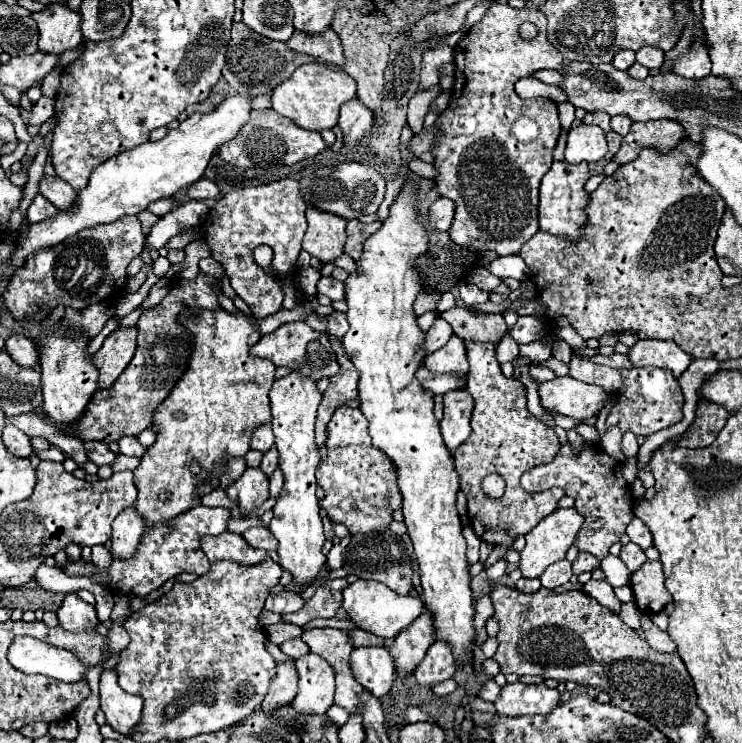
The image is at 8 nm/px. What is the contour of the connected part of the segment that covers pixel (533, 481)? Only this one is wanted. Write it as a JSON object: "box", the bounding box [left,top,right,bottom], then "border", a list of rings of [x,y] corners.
{"box":[522,442,634,560],"border":[[[566,442],[560,446],[552,462],[536,466],[522,476],[522,488],[528,492],[542,492],[554,486],[562,488],[566,496],[574,498],[574,508],[584,516],[584,524],[576,536],[574,546],[578,550],[590,552],[598,560],[604,560],[608,556],[608,548],[614,542],[620,542],[626,526],[634,518],[634,498],[628,482],[622,476],[622,464],[610,458],[600,446],[584,442],[582,448],[576,448],[574,444]]]}

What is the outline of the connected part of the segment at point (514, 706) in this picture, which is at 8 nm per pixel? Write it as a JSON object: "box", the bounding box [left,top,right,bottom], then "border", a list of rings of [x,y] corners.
{"box":[494,682,560,716],"border":[[[522,682],[506,684],[494,702],[496,712],[502,716],[526,716],[526,714],[548,714],[560,704],[560,692],[546,688],[544,684],[526,686]]]}

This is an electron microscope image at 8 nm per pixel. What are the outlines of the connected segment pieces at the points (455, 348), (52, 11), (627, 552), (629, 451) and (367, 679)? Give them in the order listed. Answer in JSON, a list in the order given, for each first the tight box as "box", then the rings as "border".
[{"box":[424,334,468,378],"border":[[[456,334],[442,346],[440,350],[426,356],[424,366],[430,372],[442,372],[442,374],[456,374],[458,378],[464,378],[468,372],[468,360],[466,360],[466,348],[464,340]]]},{"box":[32,4,82,56],"border":[[[52,4],[44,12],[32,14],[38,24],[40,40],[38,50],[60,56],[62,52],[76,50],[82,42],[80,14],[68,10],[64,4]]]},{"box":[620,542,648,572],"border":[[[632,542],[626,544],[626,546],[622,546],[620,558],[622,558],[622,562],[628,566],[630,572],[636,572],[636,570],[642,568],[642,564],[648,560],[648,558],[644,556],[644,552],[642,552],[636,544],[632,544]]]},{"box":[622,430,638,458],"border":[[[630,430],[624,432],[624,436],[622,436],[622,452],[626,458],[634,458],[638,454],[638,442]]]},{"box":[350,648,394,698],"border":[[[354,648],[350,654],[352,674],[376,698],[388,694],[394,682],[394,664],[386,648]]]}]

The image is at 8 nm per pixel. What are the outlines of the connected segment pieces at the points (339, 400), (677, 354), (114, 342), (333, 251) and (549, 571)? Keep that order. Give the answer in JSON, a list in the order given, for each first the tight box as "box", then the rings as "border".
[{"box":[316,334,358,444],"border":[[[328,334],[332,350],[338,356],[338,364],[340,364],[340,372],[330,380],[328,390],[324,392],[322,404],[318,408],[318,416],[316,416],[316,444],[324,444],[326,440],[326,426],[332,418],[332,414],[336,412],[338,406],[358,398],[358,372],[354,370],[352,360],[348,358],[348,354],[342,348],[342,340]]]},{"box":[628,340,692,376],"border":[[[638,340],[630,348],[628,358],[636,366],[668,368],[674,376],[680,376],[692,364],[692,356],[680,350],[672,340]]]},{"box":[92,328,138,390],"border":[[[138,328],[114,330],[102,344],[102,348],[92,356],[92,364],[98,368],[98,386],[102,390],[110,388],[116,378],[124,372],[136,352]]]},{"box":[302,206,346,264],"border":[[[312,206],[306,210],[306,218],[308,230],[304,234],[302,248],[322,264],[340,258],[346,244],[346,220],[328,212],[320,212]]]},{"box":[540,560,572,590],"border":[[[560,560],[560,562],[550,564],[550,566],[544,570],[544,574],[540,576],[540,580],[542,580],[542,586],[544,586],[544,588],[554,590],[554,588],[558,588],[558,586],[568,584],[570,576],[572,576],[572,564],[570,564],[568,560]]]}]

